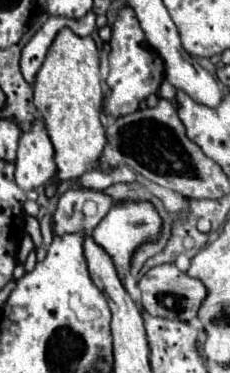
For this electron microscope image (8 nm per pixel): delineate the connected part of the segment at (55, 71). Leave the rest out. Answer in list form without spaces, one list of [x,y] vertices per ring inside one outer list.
[[[63,27],[53,39],[49,53],[33,83],[33,101],[39,109],[49,139],[55,147],[57,177],[47,183],[47,197],[55,195],[55,181],[77,179],[85,171],[97,167],[97,159],[107,143],[105,129],[99,121],[103,87],[99,75],[99,49],[91,37],[79,37],[69,27]]]

